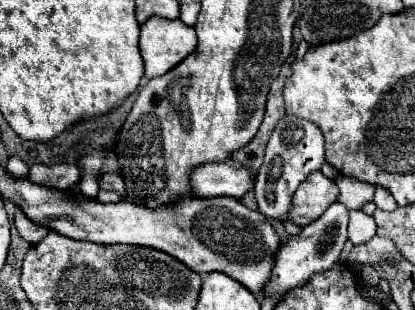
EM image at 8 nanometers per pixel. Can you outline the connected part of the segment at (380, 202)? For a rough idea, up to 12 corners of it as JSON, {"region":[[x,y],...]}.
{"region":[[376,187],[374,203],[378,209],[394,211],[398,205],[392,193]]}

